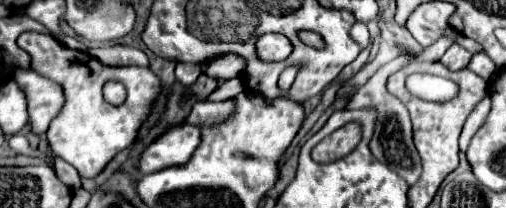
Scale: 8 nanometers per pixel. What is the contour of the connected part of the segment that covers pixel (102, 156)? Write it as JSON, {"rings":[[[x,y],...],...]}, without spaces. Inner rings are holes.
{"rings":[[[23,34],[19,44],[33,56],[31,68],[57,82],[63,88],[65,104],[57,118],[51,120],[47,136],[53,154],[61,156],[65,162],[77,168],[79,176],[93,178],[97,176],[105,164],[123,148],[131,146],[137,138],[137,130],[149,112],[149,102],[155,100],[161,90],[159,78],[143,66],[107,66],[87,52],[73,50],[59,42],[55,36],[47,34]],[[91,62],[93,68],[87,64]],[[105,82],[121,82],[127,88],[127,100],[121,106],[111,106],[103,98]],[[137,126],[137,128],[135,128]],[[103,150],[103,152],[101,152]]]}

